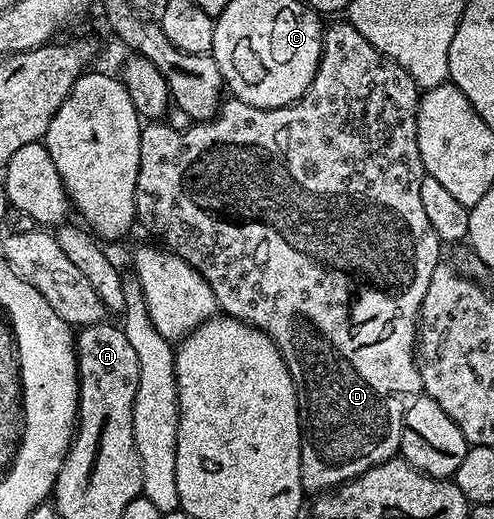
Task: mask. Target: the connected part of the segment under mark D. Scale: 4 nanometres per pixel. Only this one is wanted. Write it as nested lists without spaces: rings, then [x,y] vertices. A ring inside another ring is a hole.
[[[341,21],[341,23],[331,24],[330,27],[328,24],[324,28],[321,37],[321,60],[317,66],[317,72],[307,89],[307,93],[303,93],[303,97],[299,97],[299,101],[295,101],[291,105],[276,107],[275,109],[259,109],[258,107],[247,105],[241,99],[229,97],[229,100],[226,98],[220,104],[213,118],[206,119],[204,122],[194,122],[193,126],[188,127],[185,131],[171,129],[168,122],[165,121],[149,121],[141,129],[141,136],[139,137],[139,177],[135,181],[136,222],[138,224],[142,223],[151,234],[158,235],[162,239],[160,242],[168,250],[172,251],[174,255],[177,255],[183,261],[191,264],[205,278],[207,285],[211,285],[211,293],[215,293],[218,308],[224,314],[229,315],[233,319],[241,319],[245,323],[250,323],[251,326],[256,327],[264,335],[271,337],[271,341],[279,349],[279,353],[295,381],[295,389],[297,390],[301,433],[303,436],[301,441],[301,484],[307,493],[334,490],[340,487],[341,484],[351,481],[363,473],[367,473],[367,469],[394,458],[401,449],[401,434],[403,433],[405,411],[409,408],[409,404],[418,395],[422,394],[421,374],[417,368],[417,356],[415,354],[417,346],[417,312],[420,311],[423,305],[423,293],[427,293],[427,285],[431,285],[431,273],[435,273],[438,263],[442,262],[443,255],[441,255],[441,250],[443,250],[443,244],[435,233],[435,229],[431,229],[431,221],[427,221],[427,212],[423,210],[423,204],[419,198],[419,185],[426,174],[423,161],[419,157],[419,141],[417,140],[418,98],[419,88],[416,81],[407,73],[407,69],[403,69],[398,63],[391,61],[383,53],[379,53],[379,49],[375,49],[375,45],[371,45],[371,41],[367,41],[367,37],[363,37],[363,33],[359,33],[359,29],[355,29],[347,21]]]

